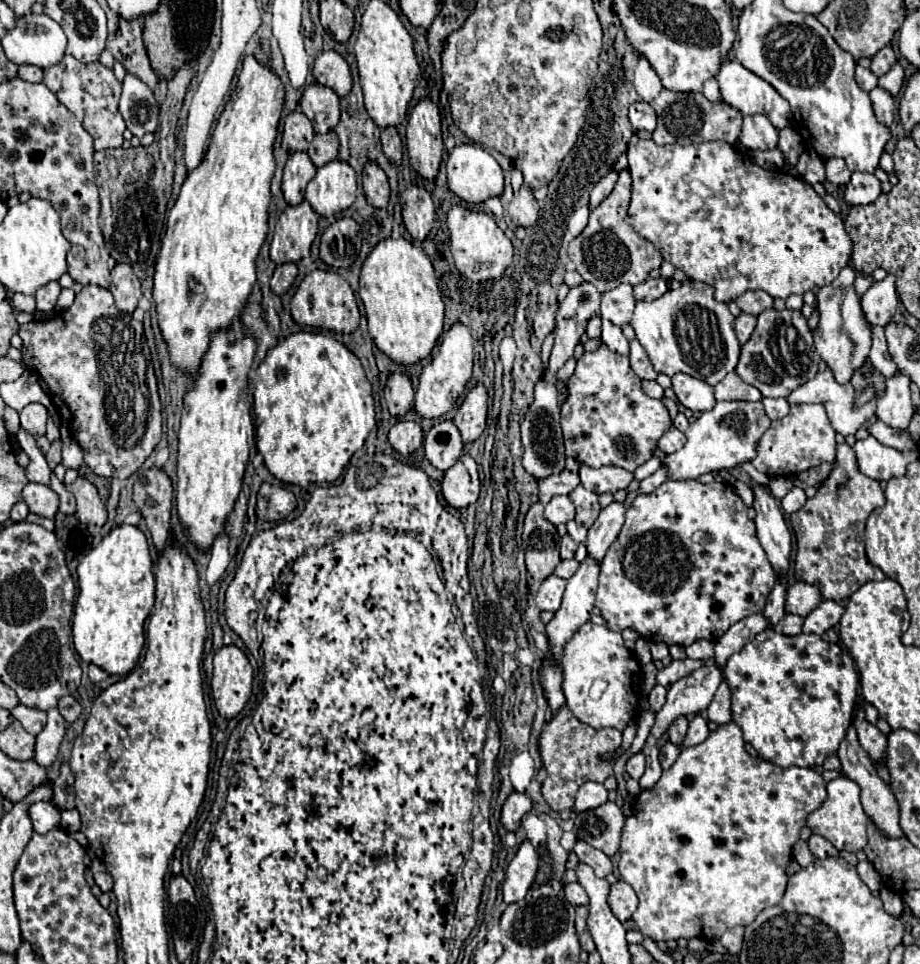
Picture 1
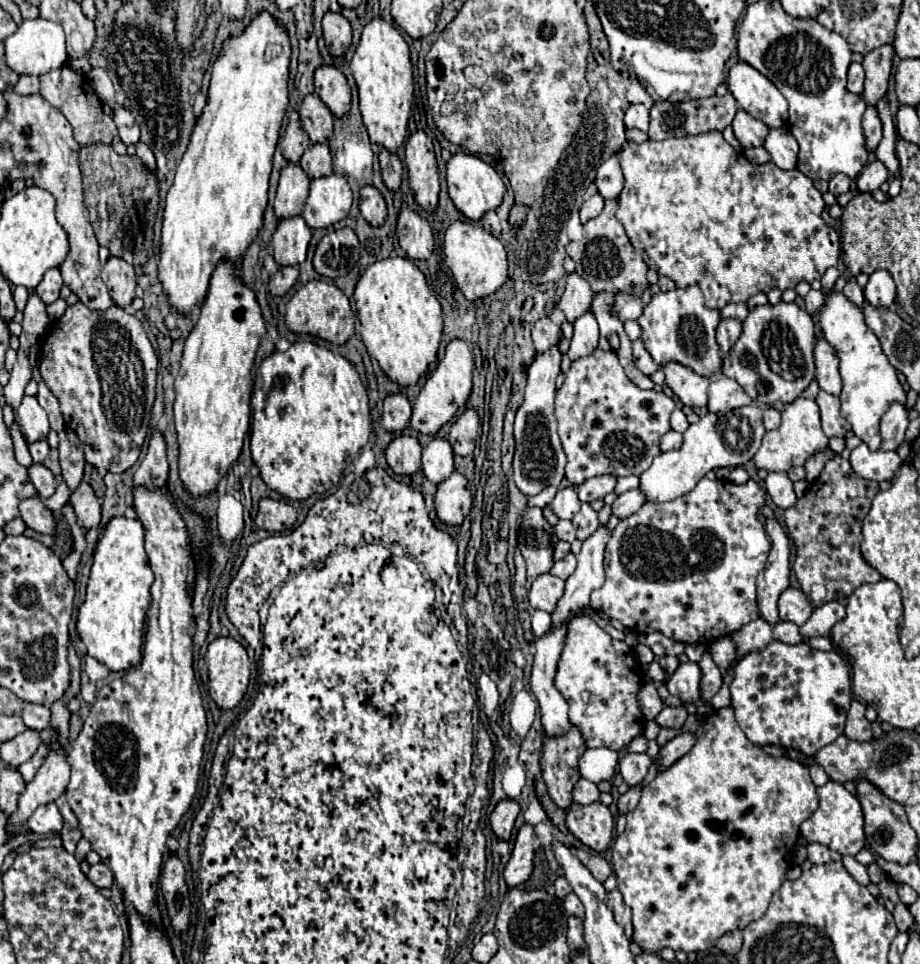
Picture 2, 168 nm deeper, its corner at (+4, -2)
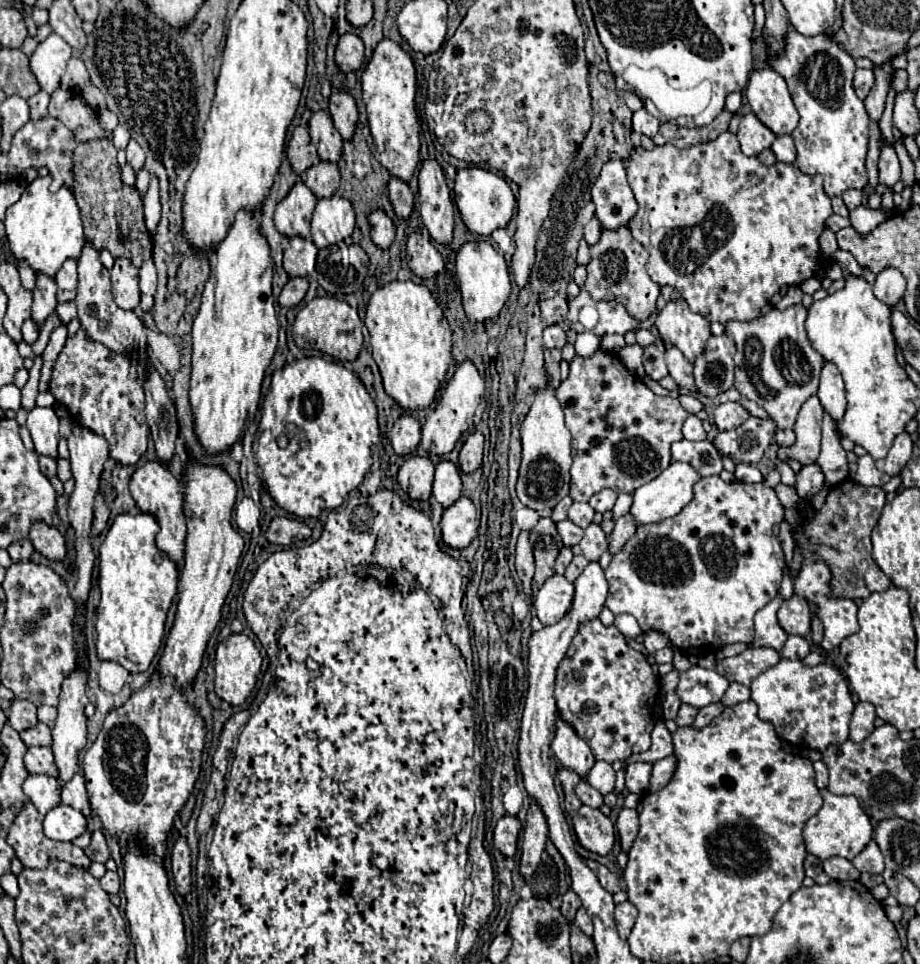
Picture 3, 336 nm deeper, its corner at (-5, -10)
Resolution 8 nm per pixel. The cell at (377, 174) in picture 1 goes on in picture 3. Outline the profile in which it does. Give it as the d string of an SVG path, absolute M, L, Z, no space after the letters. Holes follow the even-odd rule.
M372 212L372 216L370 216L370 226L372 226L372 230L370 230L372 242L374 242L378 248L388 250L388 248L392 246L392 242L394 242L394 234L396 234L392 220L390 220L384 212Z

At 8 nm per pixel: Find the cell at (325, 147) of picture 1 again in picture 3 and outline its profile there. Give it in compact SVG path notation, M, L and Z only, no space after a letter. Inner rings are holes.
M320 162L306 172L304 184L314 192L314 196L320 198L330 198L338 192L340 188L340 172L336 164L330 162Z

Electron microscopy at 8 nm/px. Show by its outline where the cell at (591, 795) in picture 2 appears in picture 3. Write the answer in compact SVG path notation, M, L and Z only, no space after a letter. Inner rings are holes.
M580 780L580 784L576 786L576 796L582 800L582 804L586 804L590 808L602 806L602 794L596 788L592 788L586 780Z

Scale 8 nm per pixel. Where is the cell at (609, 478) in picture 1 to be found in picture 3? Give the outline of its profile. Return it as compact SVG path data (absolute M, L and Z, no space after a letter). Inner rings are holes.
M600 490L598 494L594 494L594 496L590 498L590 506L592 506L596 512L604 514L604 512L612 510L616 498L618 498L618 494L616 494L614 490Z

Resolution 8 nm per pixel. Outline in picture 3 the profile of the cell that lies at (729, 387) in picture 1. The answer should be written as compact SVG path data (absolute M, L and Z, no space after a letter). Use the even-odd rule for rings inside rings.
M726 402L726 404L720 404L716 406L714 410L714 424L718 430L732 430L732 428L738 428L742 422L746 422L748 418L748 410L738 404L738 402Z

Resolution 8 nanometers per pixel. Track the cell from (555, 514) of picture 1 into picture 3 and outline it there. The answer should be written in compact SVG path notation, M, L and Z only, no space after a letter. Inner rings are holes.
M574 502L568 510L568 518L578 524L580 528L588 528L592 524L592 518L594 518L594 510L590 504L586 502Z

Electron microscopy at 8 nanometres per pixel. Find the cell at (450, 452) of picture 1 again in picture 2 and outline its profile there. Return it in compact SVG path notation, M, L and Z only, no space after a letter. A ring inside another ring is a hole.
M435 436L423 450L423 472L433 484L441 484L453 472L453 448L449 440Z

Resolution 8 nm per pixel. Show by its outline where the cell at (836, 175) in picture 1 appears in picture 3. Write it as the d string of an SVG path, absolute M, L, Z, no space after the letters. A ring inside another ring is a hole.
M846 190L846 192L842 194L842 198L844 198L844 204L846 204L850 210L854 210L854 208L858 208L858 206L862 204L862 190Z

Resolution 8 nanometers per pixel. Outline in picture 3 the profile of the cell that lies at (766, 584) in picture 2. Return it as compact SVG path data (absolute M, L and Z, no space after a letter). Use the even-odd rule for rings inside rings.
M776 596L770 604L766 604L766 608L758 610L758 614L754 618L754 624L756 624L754 642L752 642L754 648L768 646L768 648L774 648L780 654L780 650L786 642L786 632L782 630L782 626L776 620L776 612L778 612L780 604L782 604L782 598Z

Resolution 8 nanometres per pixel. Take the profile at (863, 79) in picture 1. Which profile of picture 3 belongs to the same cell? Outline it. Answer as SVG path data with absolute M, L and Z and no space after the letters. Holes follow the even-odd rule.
M858 68L854 74L854 90L856 96L860 100L864 100L870 92L870 88L874 86L874 70L866 70L866 68Z

